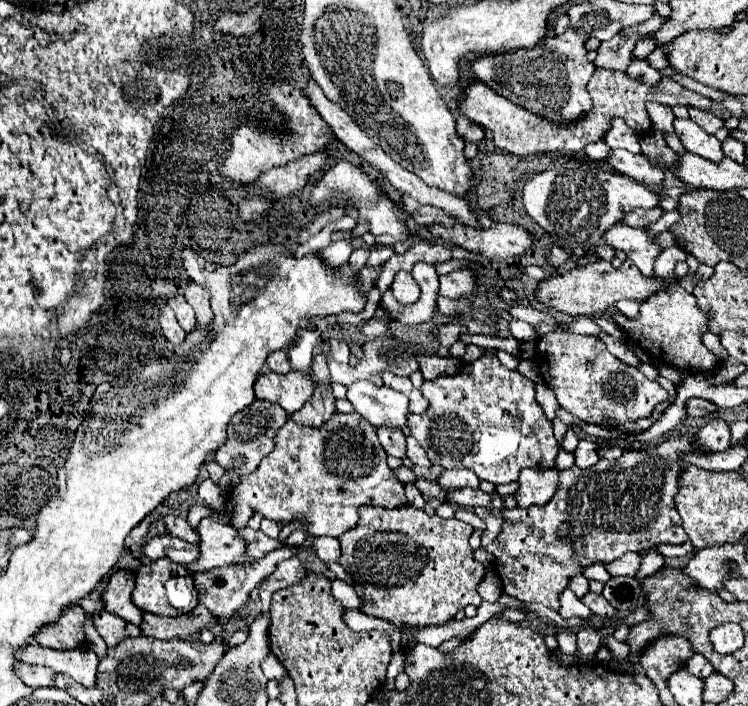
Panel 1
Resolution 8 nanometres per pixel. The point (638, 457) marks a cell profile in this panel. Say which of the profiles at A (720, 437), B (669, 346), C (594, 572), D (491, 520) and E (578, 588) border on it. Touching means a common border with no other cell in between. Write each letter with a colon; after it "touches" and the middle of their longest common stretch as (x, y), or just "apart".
A: touches (697, 443)
B: apart
C: touches (592, 564)
D: touches (500, 530)
E: touches (572, 578)

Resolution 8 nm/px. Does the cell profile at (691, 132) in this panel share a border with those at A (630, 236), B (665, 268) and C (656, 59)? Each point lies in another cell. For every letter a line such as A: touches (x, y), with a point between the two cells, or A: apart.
A: apart
B: apart
C: apart

